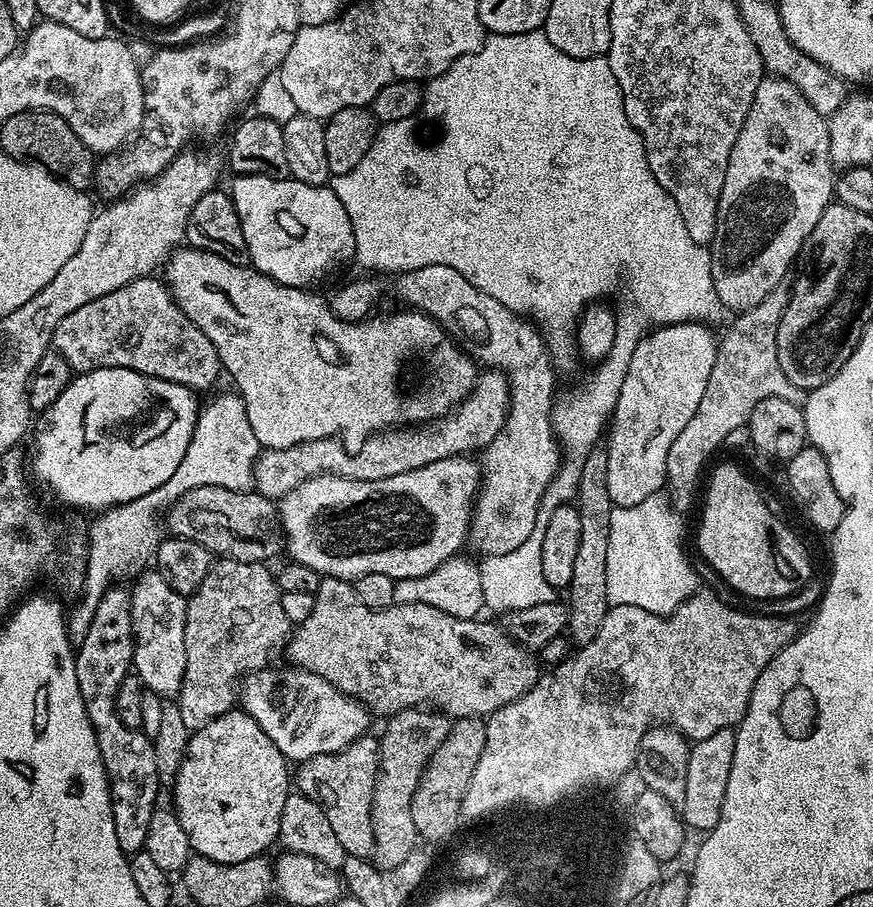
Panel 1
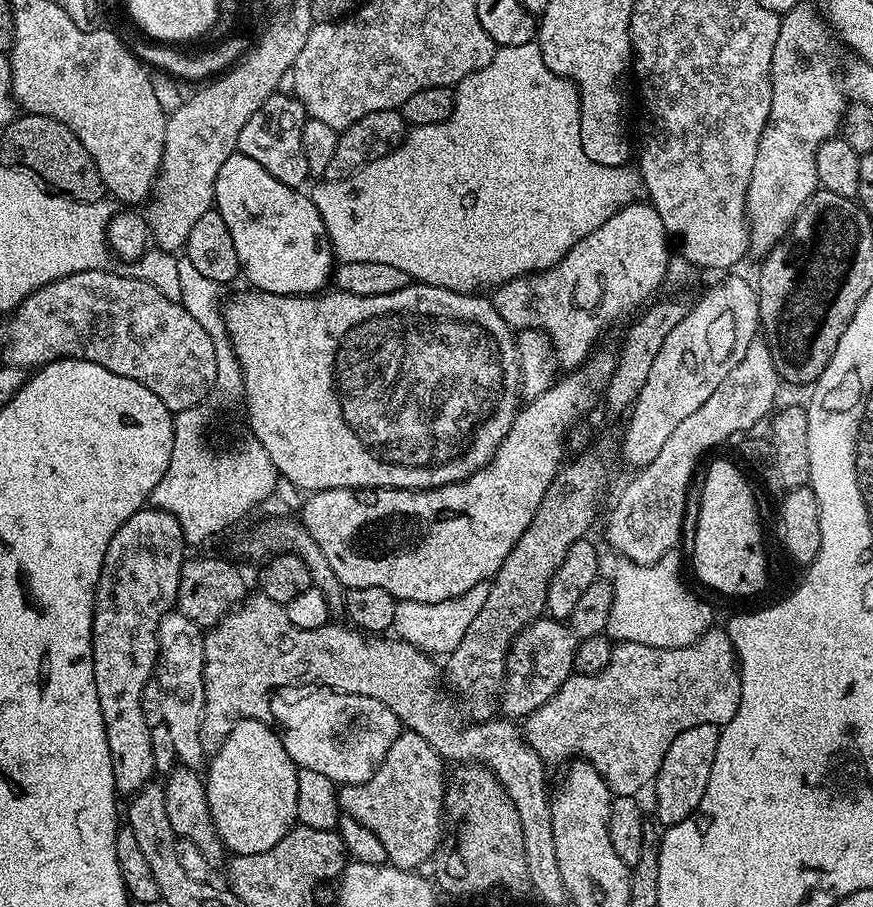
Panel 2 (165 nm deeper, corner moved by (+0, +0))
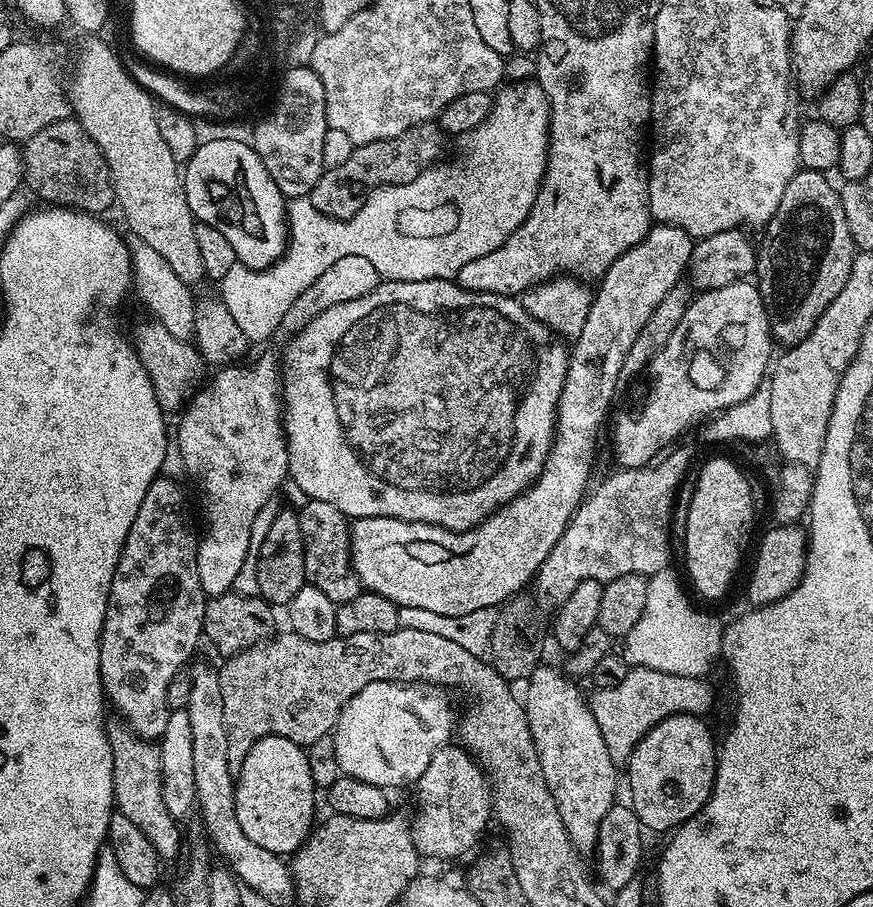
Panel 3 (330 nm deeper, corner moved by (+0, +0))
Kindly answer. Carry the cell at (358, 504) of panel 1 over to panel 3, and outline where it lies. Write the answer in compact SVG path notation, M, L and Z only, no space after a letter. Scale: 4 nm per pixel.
M653 223L642 242L626 250L626 254L619 256L599 277L594 288L590 314L586 316L586 326L582 326L582 334L574 337L570 348L566 382L556 407L552 451L544 461L539 480L530 485L528 491L520 493L509 504L503 504L499 510L487 516L481 524L464 532L452 532L437 524L406 522L402 518L385 516L362 517L351 521L352 565L367 591L382 594L382 598L390 598L390 602L402 608L422 606L422 610L430 610L434 614L457 616L503 605L524 590L527 584L529 587L533 583L537 570L542 562L546 562L550 550L554 550L558 538L562 538L566 526L589 491L588 479L592 476L596 439L612 408L616 387L621 387L622 362L626 362L626 354L630 354L634 338L638 338L642 326L646 326L650 314L654 314L654 309L658 307L658 302L670 294L673 286L681 283L690 262L693 243L694 237L686 234L686 230L669 224Z

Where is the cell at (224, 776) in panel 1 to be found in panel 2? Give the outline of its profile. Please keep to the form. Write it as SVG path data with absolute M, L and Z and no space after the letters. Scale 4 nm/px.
M243 720L234 726L234 730L230 730L226 742L222 742L222 746L211 753L207 761L204 789L214 826L224 839L224 847L229 853L238 856L262 854L262 850L270 850L270 846L282 842L285 834L297 823L298 769L290 754L286 754L280 732L263 720Z

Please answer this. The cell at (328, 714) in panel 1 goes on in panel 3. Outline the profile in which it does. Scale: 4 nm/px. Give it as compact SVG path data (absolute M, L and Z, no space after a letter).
M395 680L370 682L342 710L336 727L330 735L338 766L345 776L353 776L362 782L370 782L385 790L400 788L403 784L415 785L426 774L426 766L442 745L449 743L454 736L454 716L449 693L439 686L426 684L397 684Z

